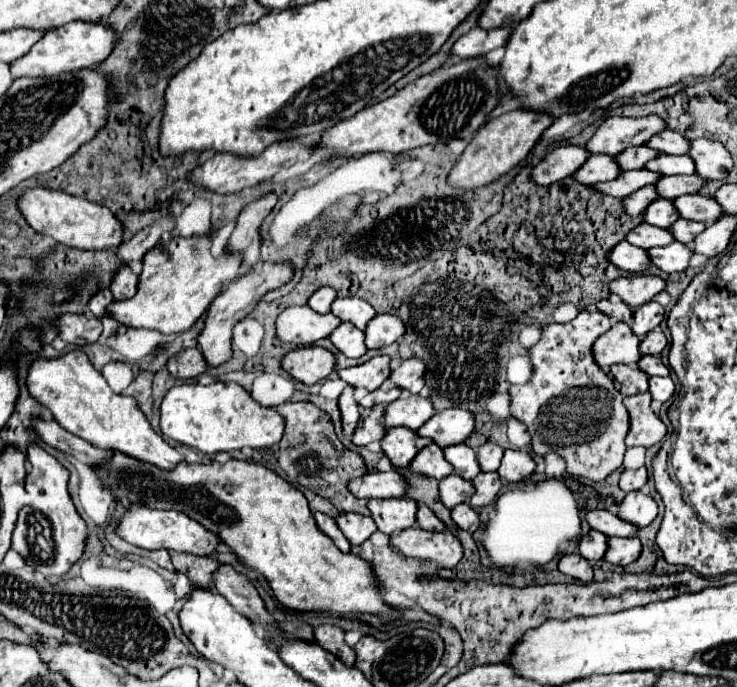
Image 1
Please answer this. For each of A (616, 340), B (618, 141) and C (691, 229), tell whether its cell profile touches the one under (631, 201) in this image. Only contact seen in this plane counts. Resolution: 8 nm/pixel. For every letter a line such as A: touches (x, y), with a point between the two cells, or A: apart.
A: apart
B: apart
C: apart

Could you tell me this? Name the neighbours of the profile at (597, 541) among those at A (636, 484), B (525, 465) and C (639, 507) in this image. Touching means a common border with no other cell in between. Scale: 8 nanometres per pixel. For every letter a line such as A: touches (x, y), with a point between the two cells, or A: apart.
A: apart
B: apart
C: apart

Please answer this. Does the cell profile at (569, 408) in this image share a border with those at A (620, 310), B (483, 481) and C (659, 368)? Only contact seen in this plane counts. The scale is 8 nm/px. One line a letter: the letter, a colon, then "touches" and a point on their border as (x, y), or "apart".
A: touches (605, 314)
B: apart
C: apart

